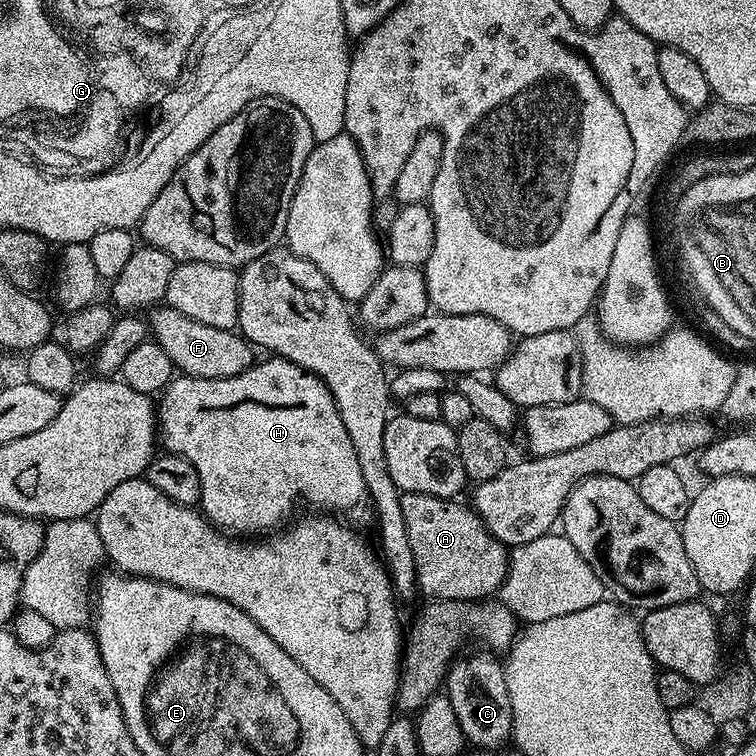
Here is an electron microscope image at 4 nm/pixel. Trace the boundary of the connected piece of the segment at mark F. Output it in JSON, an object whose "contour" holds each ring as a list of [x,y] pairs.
{"contour":[[[167,306],[153,307],[146,319],[151,339],[162,346],[166,354],[170,354],[173,369],[185,376],[234,378],[234,374],[242,374],[242,370],[246,370],[254,362],[253,345],[239,331],[230,328],[218,330],[214,326],[206,326],[206,322],[194,322],[194,318],[186,318],[186,314],[178,314],[178,310]]]}

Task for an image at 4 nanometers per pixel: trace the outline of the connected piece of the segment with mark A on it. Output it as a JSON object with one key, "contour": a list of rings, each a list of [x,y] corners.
{"contour":[[[406,492],[400,497],[402,506],[402,518],[406,518],[406,535],[410,538],[410,550],[414,550],[414,562],[416,563],[416,586],[421,593],[425,592],[425,597],[428,600],[470,600],[473,602],[483,601],[491,594],[499,593],[500,587],[504,582],[504,578],[508,572],[509,562],[509,549],[504,545],[501,540],[494,538],[490,534],[490,530],[483,522],[480,521],[480,516],[476,509],[469,506],[467,503],[459,504],[459,499],[453,498],[450,500],[443,500],[437,496],[430,494],[418,494],[417,492]]]}

